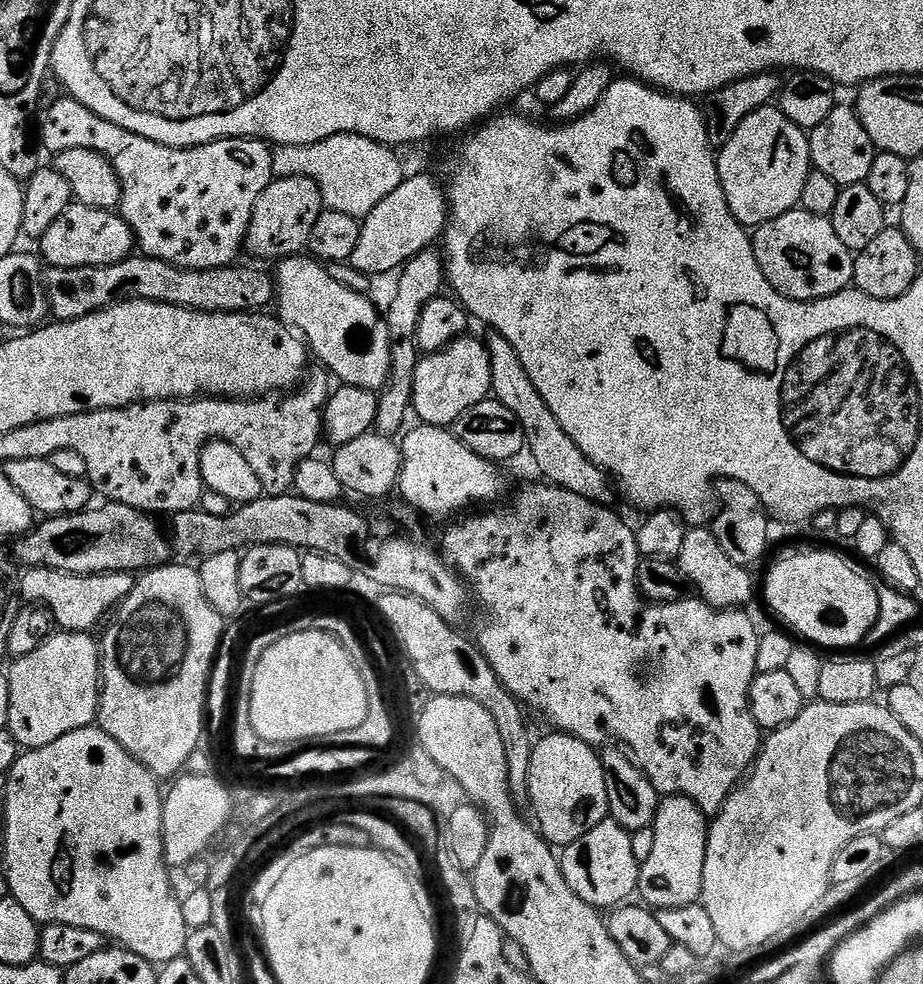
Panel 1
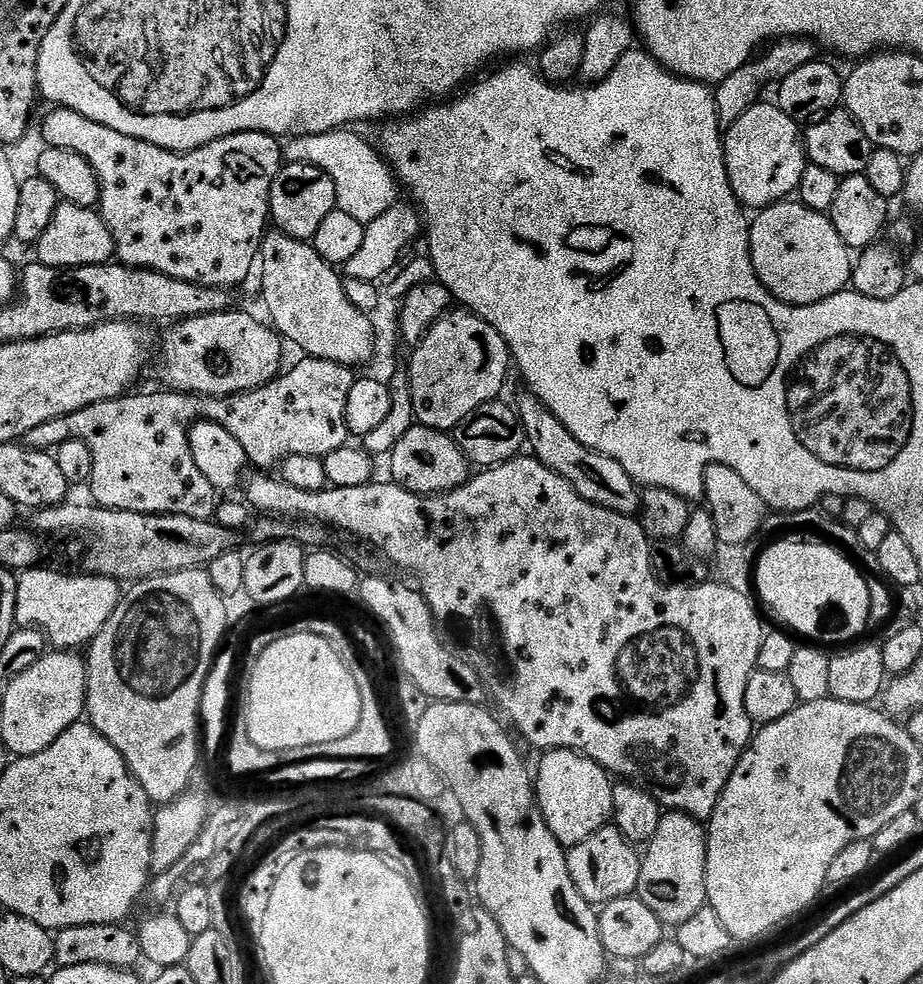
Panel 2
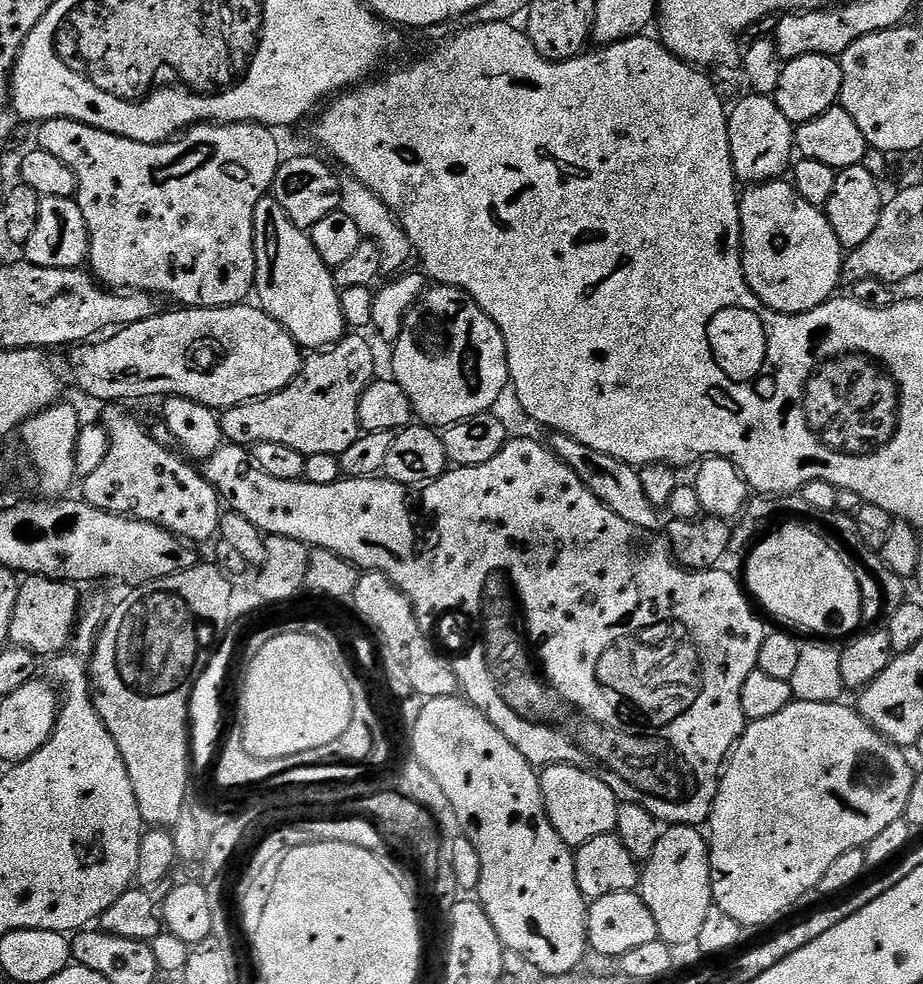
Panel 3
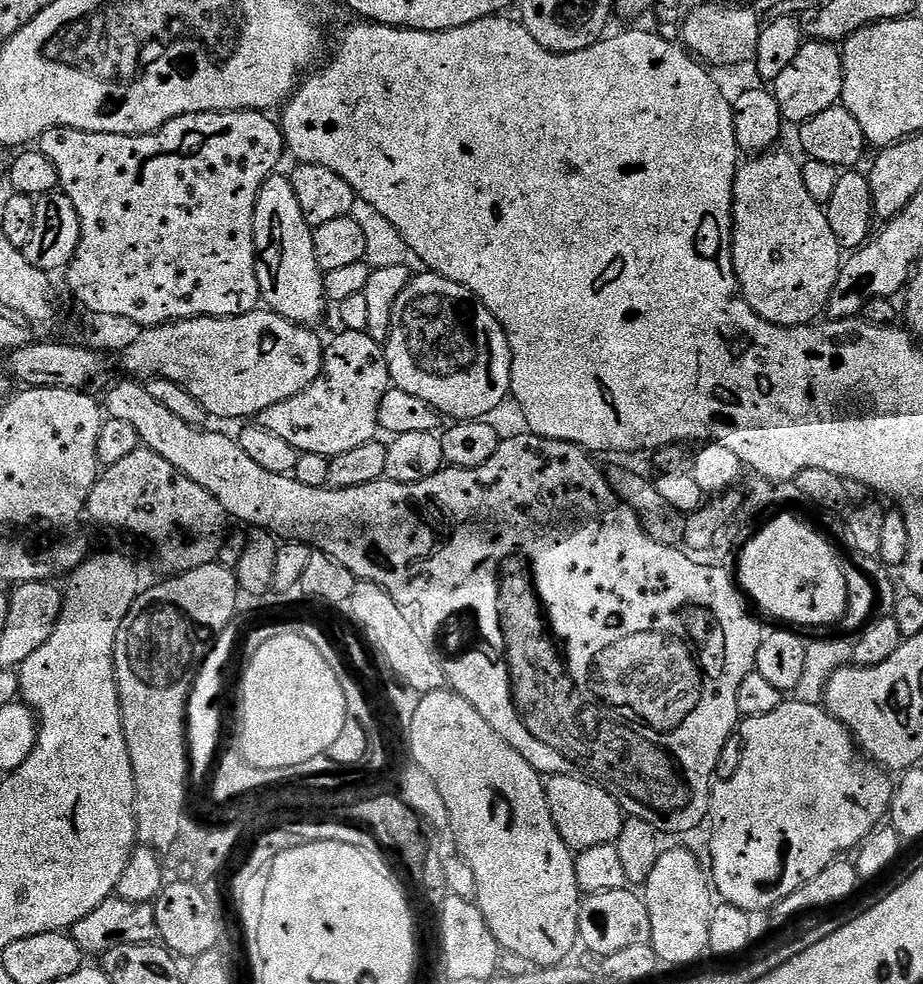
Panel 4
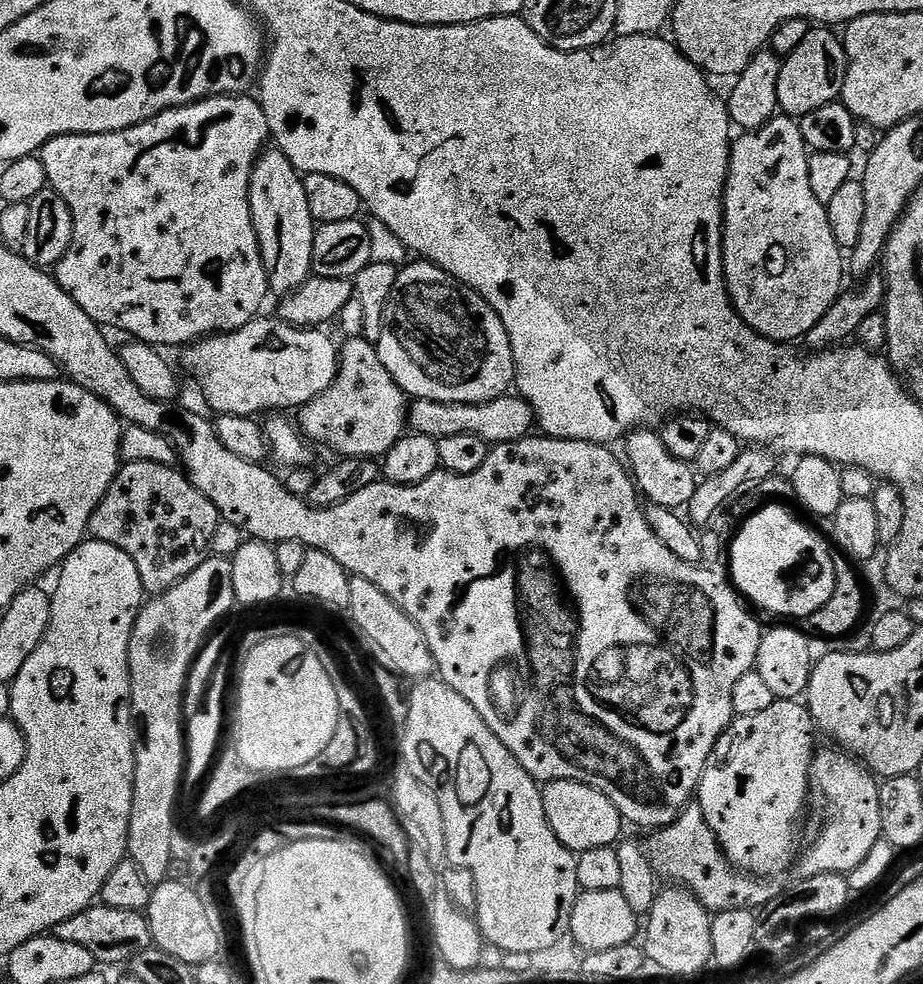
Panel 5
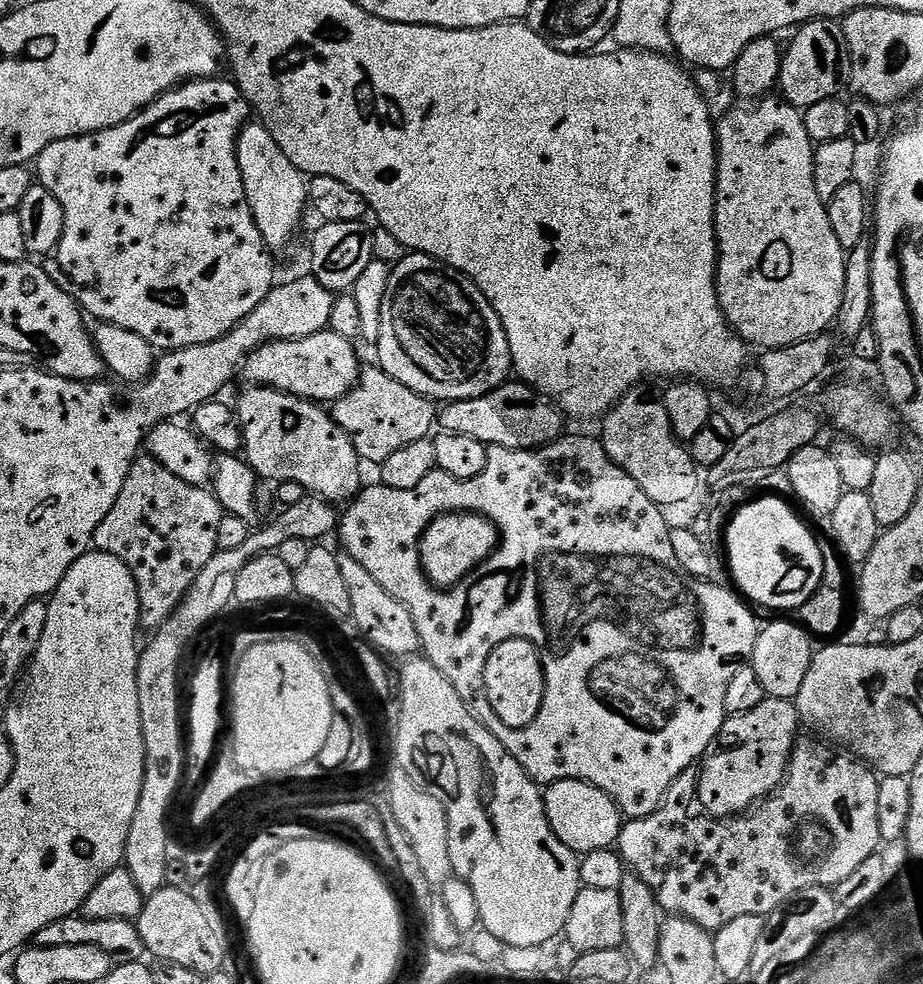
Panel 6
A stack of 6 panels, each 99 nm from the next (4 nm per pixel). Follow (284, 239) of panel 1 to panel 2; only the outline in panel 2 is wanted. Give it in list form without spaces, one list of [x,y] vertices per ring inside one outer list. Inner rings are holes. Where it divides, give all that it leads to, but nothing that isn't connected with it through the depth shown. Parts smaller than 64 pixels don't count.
[[[285,163],[270,186],[268,210],[271,223],[276,223],[273,225],[279,231],[295,240],[311,241],[326,214],[337,211],[334,182],[330,182],[330,174],[318,170],[318,166]]]

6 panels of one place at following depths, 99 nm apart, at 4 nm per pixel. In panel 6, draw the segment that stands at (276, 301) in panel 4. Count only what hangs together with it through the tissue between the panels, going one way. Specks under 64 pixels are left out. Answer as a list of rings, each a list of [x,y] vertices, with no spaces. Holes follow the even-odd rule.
[[[249,122],[244,125],[240,137],[236,139],[236,157],[242,174],[242,186],[246,190],[246,202],[254,214],[258,230],[273,253],[284,252],[296,240],[300,232],[300,223],[304,220],[304,211],[310,208],[308,199],[308,180],[304,173],[282,154],[282,146],[274,142],[270,130],[265,124]]]

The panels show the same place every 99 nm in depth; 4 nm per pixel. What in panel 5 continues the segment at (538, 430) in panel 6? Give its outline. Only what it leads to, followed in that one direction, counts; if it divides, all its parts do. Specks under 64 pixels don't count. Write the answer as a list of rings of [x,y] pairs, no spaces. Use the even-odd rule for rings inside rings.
[[[505,394],[485,404],[447,404],[433,400],[412,400],[408,406],[407,427],[417,436],[429,436],[439,442],[454,434],[474,434],[489,444],[509,444],[529,435],[534,428],[532,407],[519,394]]]

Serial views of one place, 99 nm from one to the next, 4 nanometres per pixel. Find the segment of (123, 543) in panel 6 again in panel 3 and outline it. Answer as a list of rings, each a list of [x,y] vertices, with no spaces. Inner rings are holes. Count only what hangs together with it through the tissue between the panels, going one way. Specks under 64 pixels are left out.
[[[108,406],[102,417],[104,429],[112,445],[106,454],[106,462],[94,470],[90,477],[92,489],[86,495],[86,502],[98,510],[113,512],[119,516],[131,516],[134,520],[145,520],[151,524],[160,524],[183,540],[201,542],[215,537],[220,531],[222,501],[216,487],[204,479],[199,471],[196,472],[191,463],[183,455],[171,452],[161,441],[157,440],[151,431],[147,432],[124,406]]]

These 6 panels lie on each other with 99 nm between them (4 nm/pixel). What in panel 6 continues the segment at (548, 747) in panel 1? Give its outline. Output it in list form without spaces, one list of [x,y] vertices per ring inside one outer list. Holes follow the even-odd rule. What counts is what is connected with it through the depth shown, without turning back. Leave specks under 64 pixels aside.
[[[556,780],[543,789],[544,809],[550,830],[574,853],[613,847],[620,839],[622,813],[602,790],[581,780]]]

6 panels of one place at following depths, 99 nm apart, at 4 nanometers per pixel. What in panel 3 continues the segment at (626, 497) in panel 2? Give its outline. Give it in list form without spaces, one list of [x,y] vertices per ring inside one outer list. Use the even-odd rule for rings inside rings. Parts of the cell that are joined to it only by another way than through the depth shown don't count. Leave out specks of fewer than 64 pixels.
[[[556,434],[551,438],[553,439],[550,440],[552,452],[558,454],[558,458],[562,458],[562,462],[566,462],[566,466],[570,466],[578,474],[578,478],[582,478],[584,485],[603,504],[610,506],[610,510],[614,510],[614,514],[618,514],[618,518],[626,518],[626,522],[634,522],[634,526],[638,526],[647,532],[659,533],[661,531],[661,509],[655,508],[650,502],[650,498],[646,496],[646,490],[642,488],[640,473],[633,465],[614,458],[610,454],[602,454],[598,450],[589,450],[566,434]]]

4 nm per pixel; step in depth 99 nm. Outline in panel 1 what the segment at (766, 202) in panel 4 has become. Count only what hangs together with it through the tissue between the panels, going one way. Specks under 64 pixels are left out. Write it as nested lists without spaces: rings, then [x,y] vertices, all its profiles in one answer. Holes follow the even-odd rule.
[[[803,210],[782,214],[755,229],[752,249],[758,258],[758,266],[762,266],[762,274],[766,274],[770,286],[774,286],[774,290],[778,290],[791,300],[821,300],[845,291],[852,284],[856,265],[854,253],[846,246],[842,246],[838,234],[834,234],[834,226],[829,217],[815,216]]]

